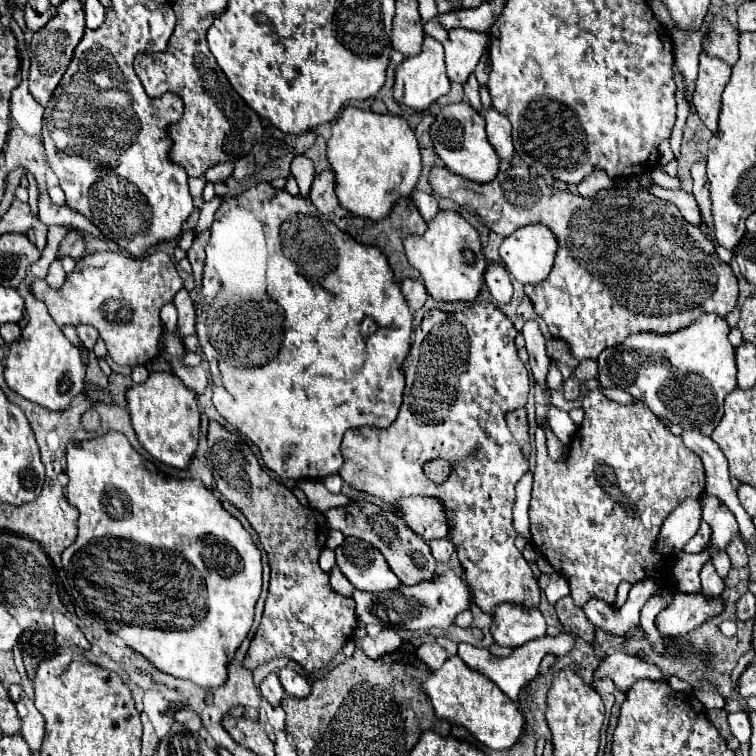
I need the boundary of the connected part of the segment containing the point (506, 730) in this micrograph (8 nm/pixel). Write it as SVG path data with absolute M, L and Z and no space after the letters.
M459 655L449 657L441 669L431 673L429 681L425 681L425 693L429 695L437 717L465 727L479 743L487 745L489 749L509 749L523 733L525 717L519 705L505 697L505 693L501 693L501 689L497 689L497 685L493 685L493 681L489 681L485 675L469 669Z

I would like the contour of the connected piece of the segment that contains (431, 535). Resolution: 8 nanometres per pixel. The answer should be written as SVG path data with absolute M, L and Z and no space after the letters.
M401 497L389 505L389 511L401 517L401 521L423 537L425 543L431 539L443 539L449 533L443 505L435 497Z

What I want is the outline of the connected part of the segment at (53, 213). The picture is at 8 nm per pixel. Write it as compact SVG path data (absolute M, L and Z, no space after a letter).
M39 193L37 203L39 203L39 219L41 219L41 223L45 223L45 225L71 225L71 227L77 227L81 231L89 232L93 236L109 242L107 237L101 233L101 230L97 229L89 219L85 219L83 215L75 213L73 209L69 209L65 205L63 207L53 205L47 193Z

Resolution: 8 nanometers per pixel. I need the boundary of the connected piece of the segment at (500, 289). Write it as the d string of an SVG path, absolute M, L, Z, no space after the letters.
M489 263L487 271L485 271L485 285L487 285L491 297L493 297L497 303L509 303L511 293L513 293L513 287L511 287L509 273L505 271L503 265Z

